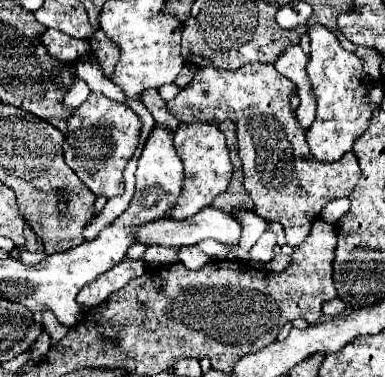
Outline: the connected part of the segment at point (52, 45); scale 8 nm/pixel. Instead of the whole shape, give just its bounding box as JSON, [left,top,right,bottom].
[42,29,90,63]

